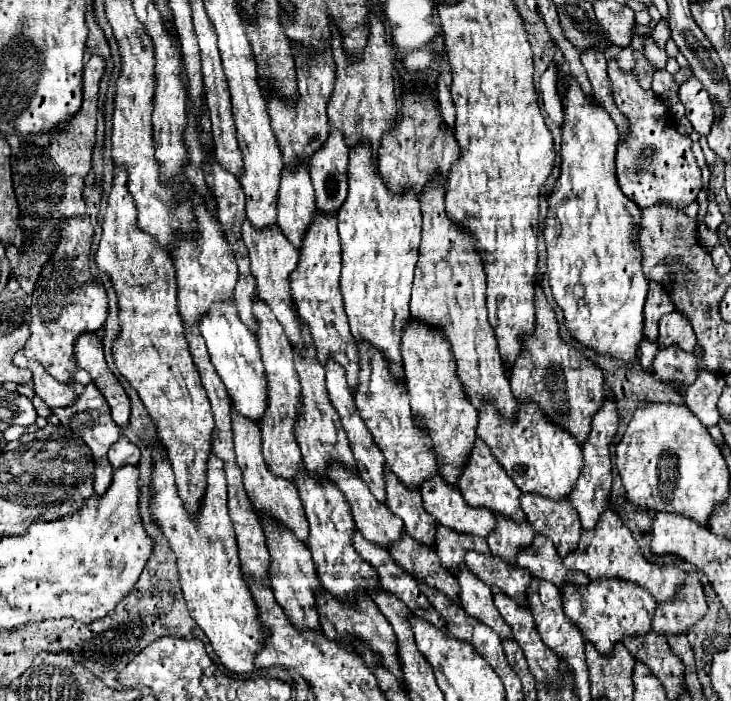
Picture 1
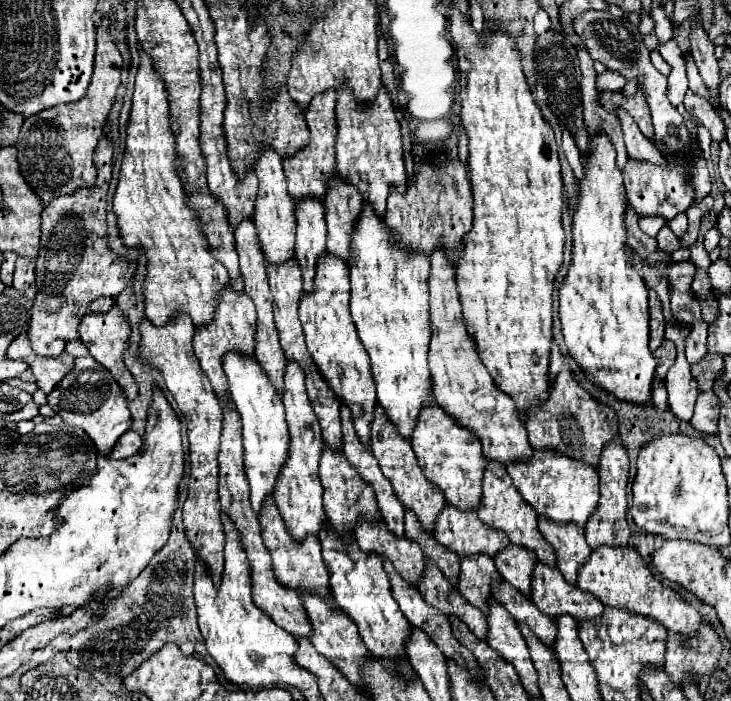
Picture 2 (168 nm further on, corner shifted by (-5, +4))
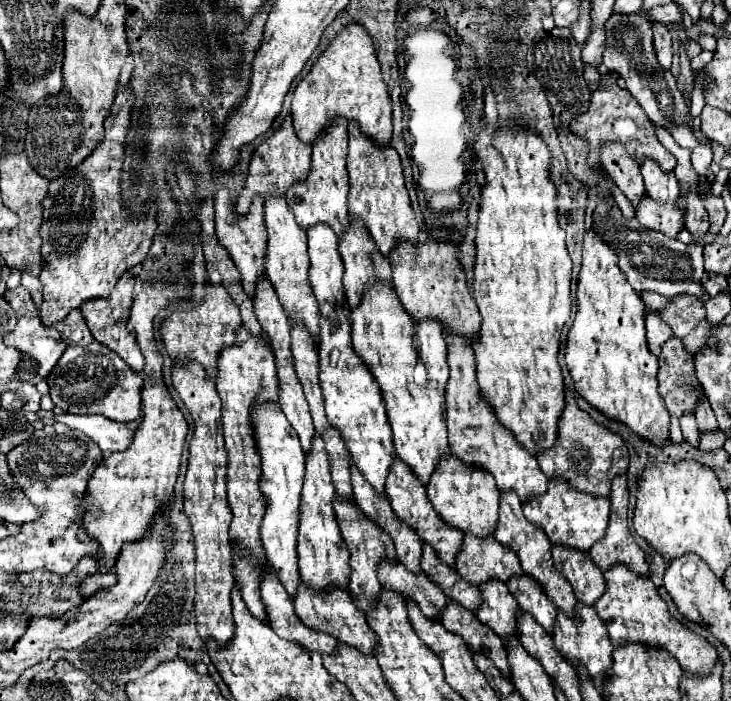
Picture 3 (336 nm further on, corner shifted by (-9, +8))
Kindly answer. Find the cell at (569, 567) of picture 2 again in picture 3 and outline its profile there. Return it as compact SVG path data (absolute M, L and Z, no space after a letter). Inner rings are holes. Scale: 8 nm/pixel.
M553 546L553 564L559 574L563 574L563 578L573 586L577 600L581 600L583 604L593 606L595 600L603 596L603 572L595 568L587 552Z

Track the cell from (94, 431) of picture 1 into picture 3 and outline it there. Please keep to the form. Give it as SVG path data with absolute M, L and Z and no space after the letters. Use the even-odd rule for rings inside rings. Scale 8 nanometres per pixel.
M99 342L69 346L51 370L51 376L47 376L47 384L53 404L69 414L101 414L115 422L131 422L141 414L143 376Z

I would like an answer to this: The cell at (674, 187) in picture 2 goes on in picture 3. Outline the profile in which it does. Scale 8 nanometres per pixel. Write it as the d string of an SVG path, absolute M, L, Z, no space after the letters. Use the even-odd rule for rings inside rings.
M649 196L641 200L641 206L637 210L637 220L645 228L663 232L669 238L677 238L679 230L683 230L681 210L671 204L655 204Z

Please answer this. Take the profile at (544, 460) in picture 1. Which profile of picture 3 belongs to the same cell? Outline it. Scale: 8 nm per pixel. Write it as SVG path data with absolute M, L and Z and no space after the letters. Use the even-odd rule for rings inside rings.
M549 480L547 494L523 504L523 512L525 518L541 528L553 544L561 544L579 552L589 552L595 542L603 540L609 526L609 498L579 492L569 484L563 484L563 480Z

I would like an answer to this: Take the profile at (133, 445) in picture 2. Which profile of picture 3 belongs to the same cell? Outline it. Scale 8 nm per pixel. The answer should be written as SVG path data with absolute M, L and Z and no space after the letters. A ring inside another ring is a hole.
M65 412L61 416L55 416L55 420L67 424L71 430L83 432L103 452L123 452L125 448L129 448L129 444L133 440L133 430L129 430L125 424L111 422L111 420L107 420L105 416L99 416L99 414L75 416L75 414Z

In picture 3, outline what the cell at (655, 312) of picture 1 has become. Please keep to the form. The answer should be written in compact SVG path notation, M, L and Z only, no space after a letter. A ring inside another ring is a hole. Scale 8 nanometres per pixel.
M647 312L645 330L647 330L647 346L649 346L649 350L653 354L659 354L661 346L671 338L671 328L655 312Z

